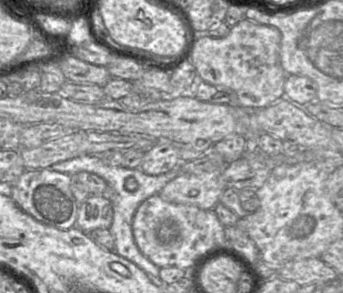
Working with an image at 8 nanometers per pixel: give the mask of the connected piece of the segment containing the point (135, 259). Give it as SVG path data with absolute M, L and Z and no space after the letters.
M84 155L70 160L62 161L52 165L50 168L54 171L74 174L80 171L91 172L102 177L108 185L108 199L113 206L113 220L109 228L114 237L114 251L125 259L136 264L144 270L148 276L159 277L160 268L147 259L138 249L132 232L132 220L138 206L147 198L159 194L162 188L173 178L179 175L179 164L172 170L159 174L149 175L140 168L130 169L123 166L107 165L101 155Z

